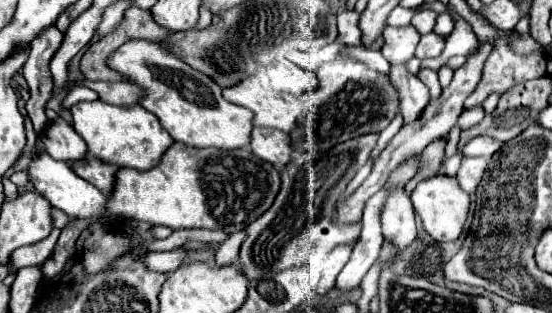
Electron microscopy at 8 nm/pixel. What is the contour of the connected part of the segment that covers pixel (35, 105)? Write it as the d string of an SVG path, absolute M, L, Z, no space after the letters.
M53 26L45 36L39 36L39 40L33 40L29 58L23 66L23 76L29 84L29 100L27 100L27 116L33 122L35 134L39 136L43 128L47 126L47 116L43 112L45 102L51 98L53 92L53 74L49 68L49 62L53 54L59 50L63 40L63 34Z

